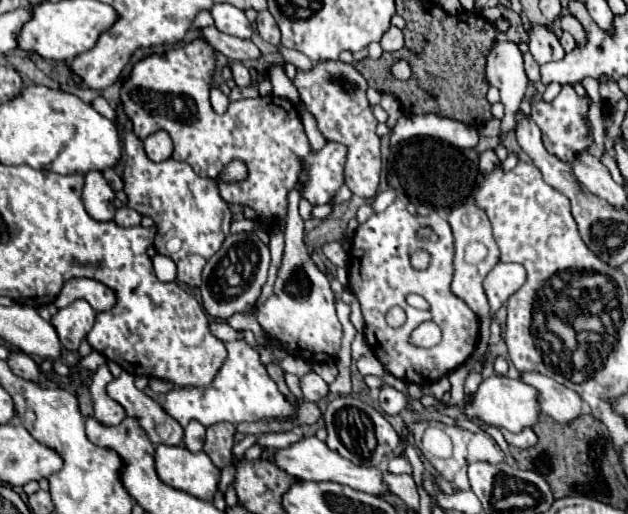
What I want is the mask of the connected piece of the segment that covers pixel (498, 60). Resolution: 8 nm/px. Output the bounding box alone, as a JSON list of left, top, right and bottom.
[484,41,528,144]

